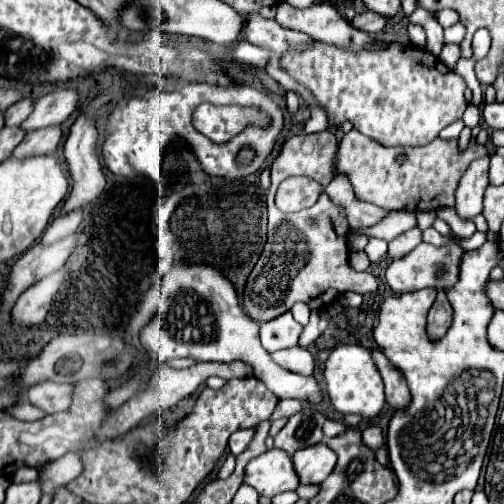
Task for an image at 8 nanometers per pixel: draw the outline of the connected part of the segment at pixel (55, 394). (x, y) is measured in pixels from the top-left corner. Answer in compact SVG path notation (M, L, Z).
M41 381L27 391L27 401L45 413L67 411L73 397L73 385Z

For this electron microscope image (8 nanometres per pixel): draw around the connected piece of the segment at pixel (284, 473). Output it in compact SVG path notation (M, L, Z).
M269 449L267 453L251 459L245 467L243 483L251 485L259 495L269 499L299 487L291 457L277 449Z

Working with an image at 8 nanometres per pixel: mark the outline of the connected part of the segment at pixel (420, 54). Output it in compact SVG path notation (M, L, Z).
M315 43L309 51L291 51L281 59L281 67L289 71L293 79L311 89L315 99L325 107L331 125L341 125L343 121L351 121L357 131L379 141L385 147L391 145L425 145L431 143L443 127L461 119L467 101L463 97L465 79L447 69L435 55L423 49L415 49L409 45L391 43L385 51L341 51L333 45Z

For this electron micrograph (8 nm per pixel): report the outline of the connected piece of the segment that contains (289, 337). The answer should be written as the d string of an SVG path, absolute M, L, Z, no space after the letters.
M289 311L269 323L263 323L259 329L259 339L261 345L267 351L277 351L277 349L285 349L285 347L295 347L297 345L297 337L301 335L301 325L293 321L293 317L289 319Z

